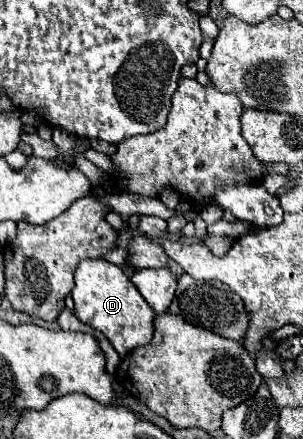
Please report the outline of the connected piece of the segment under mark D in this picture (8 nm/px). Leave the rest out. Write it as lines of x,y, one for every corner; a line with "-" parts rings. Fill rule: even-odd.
87,259
79,263
79,267
75,269
75,287
71,295
77,317
85,325
101,331
115,347
119,357
125,357
135,347
141,347
147,341
151,341
155,313
151,311
149,303
139,295
139,291
121,267
105,259

